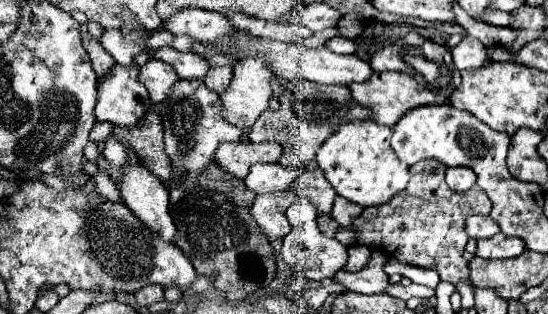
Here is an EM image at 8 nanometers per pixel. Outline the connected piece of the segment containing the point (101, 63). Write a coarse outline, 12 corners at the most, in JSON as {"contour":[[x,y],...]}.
{"contour":[[81,27],[83,45],[91,57],[97,81],[107,75],[115,59]]}

